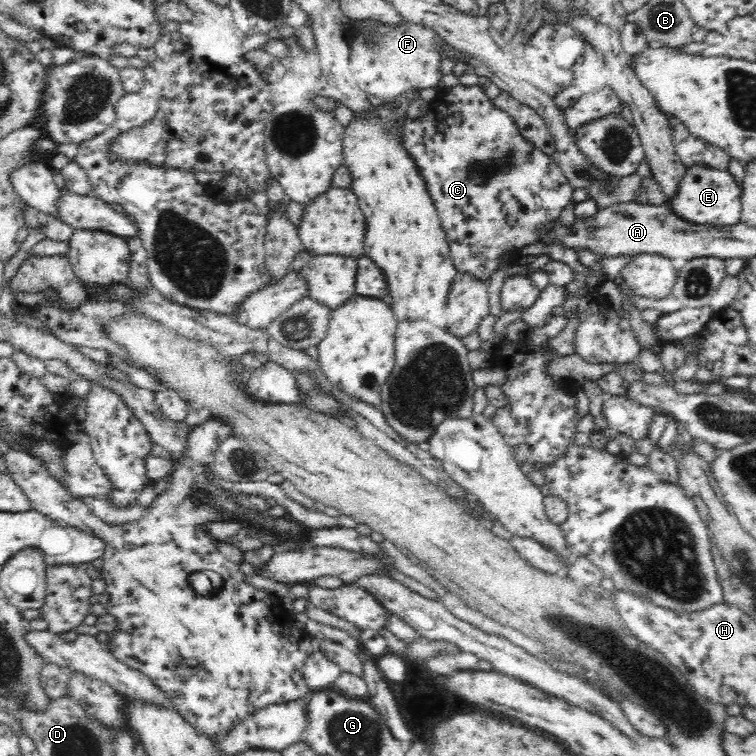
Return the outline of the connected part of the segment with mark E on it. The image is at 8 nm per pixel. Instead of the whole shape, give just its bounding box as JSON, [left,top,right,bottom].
[669,165,741,226]

